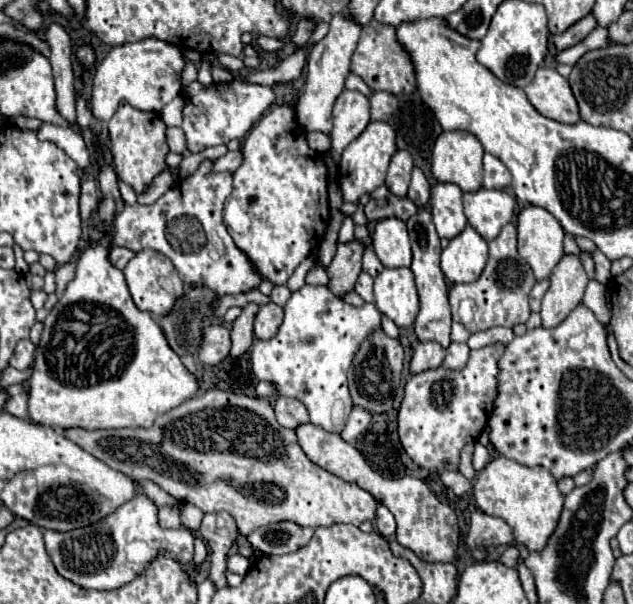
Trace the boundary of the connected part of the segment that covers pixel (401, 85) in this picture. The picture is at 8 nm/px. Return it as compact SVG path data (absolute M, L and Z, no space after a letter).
M371 20L369 24L363 26L361 38L357 42L357 50L351 56L351 72L361 76L373 92L385 90L391 94L411 94L415 90L413 64L409 60L409 54L397 42L395 28L385 26L377 20Z

